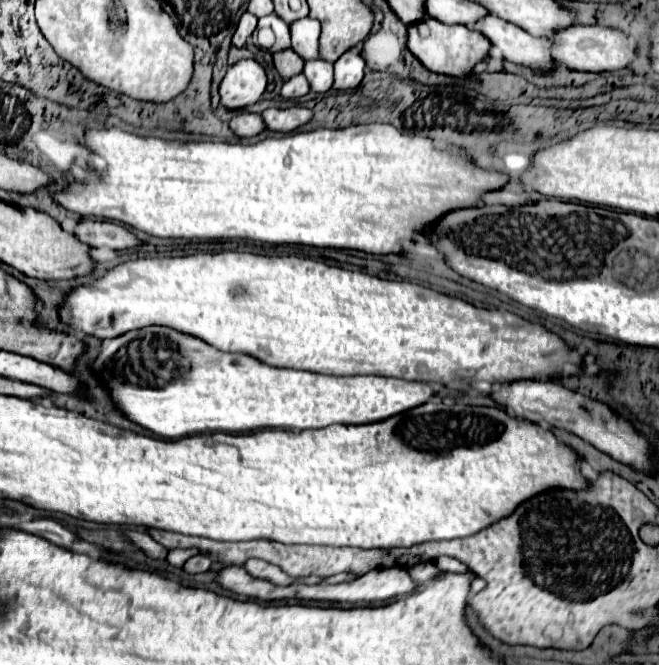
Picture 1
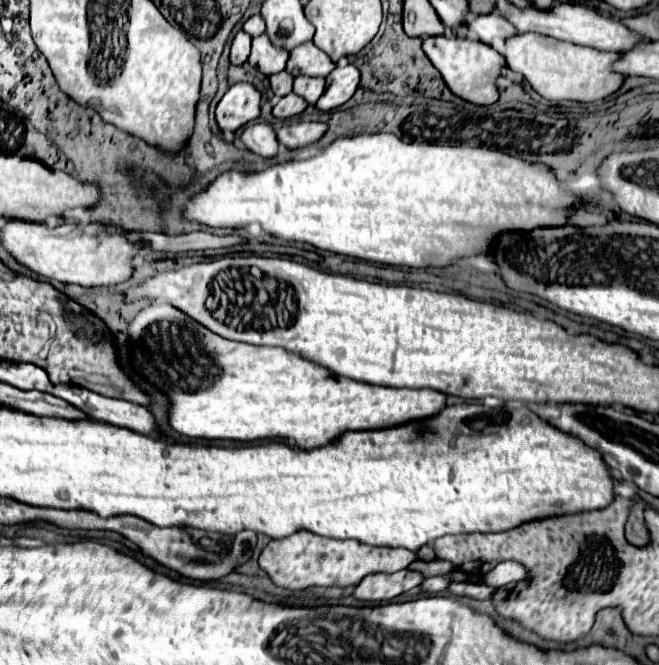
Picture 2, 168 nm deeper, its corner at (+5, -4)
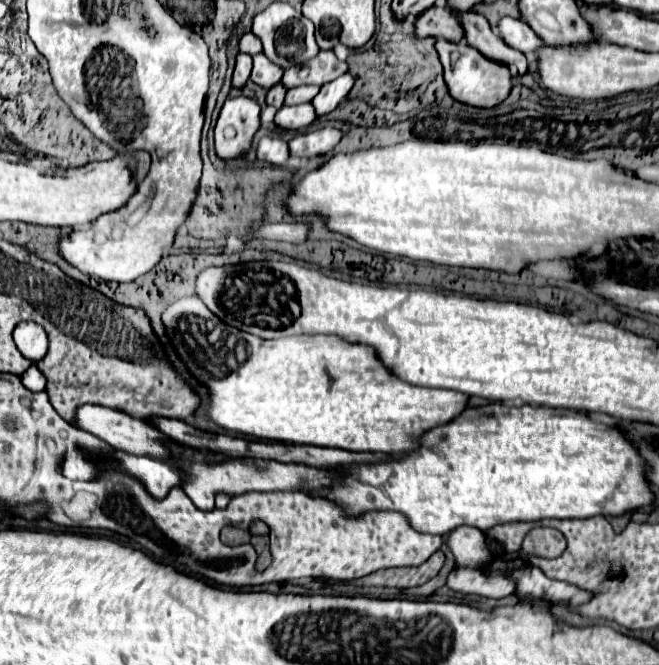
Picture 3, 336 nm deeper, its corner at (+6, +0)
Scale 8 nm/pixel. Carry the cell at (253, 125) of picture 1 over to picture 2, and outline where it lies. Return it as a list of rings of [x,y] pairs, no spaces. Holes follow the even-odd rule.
[[[251,123],[251,125],[247,125],[243,135],[241,135],[241,141],[255,155],[261,155],[265,159],[277,157],[279,143],[277,143],[277,135],[275,135],[275,131],[269,123]]]

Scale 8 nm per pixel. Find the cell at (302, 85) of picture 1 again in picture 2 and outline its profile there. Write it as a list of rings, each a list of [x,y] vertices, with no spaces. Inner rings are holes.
[[[289,93],[289,95],[285,95],[285,97],[273,107],[273,117],[277,117],[277,119],[291,119],[291,117],[303,113],[305,109],[307,109],[305,99],[301,99],[301,97],[295,95],[295,93]]]

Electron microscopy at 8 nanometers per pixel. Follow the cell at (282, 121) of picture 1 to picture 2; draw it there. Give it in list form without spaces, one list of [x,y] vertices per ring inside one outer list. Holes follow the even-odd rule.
[[[299,121],[299,123],[287,123],[281,129],[277,129],[277,139],[287,149],[299,149],[309,143],[317,143],[325,135],[325,131],[327,131],[325,123]]]

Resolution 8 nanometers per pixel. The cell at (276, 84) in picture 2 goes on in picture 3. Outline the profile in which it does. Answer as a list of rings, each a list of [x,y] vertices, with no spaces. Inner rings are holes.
[[[276,83],[276,85],[268,91],[268,95],[266,95],[266,103],[268,103],[268,105],[274,105],[276,109],[280,109],[282,103],[284,103],[284,95],[286,95],[286,87],[284,87],[282,83]]]

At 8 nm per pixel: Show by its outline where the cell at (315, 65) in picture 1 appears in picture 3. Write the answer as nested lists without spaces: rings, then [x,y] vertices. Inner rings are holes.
[[[300,85],[300,87],[292,87],[286,93],[286,105],[298,105],[298,103],[308,103],[316,97],[316,93],[320,91],[318,85]]]

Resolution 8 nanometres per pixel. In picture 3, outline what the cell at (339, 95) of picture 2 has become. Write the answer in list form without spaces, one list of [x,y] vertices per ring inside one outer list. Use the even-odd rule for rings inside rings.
[[[344,73],[338,79],[324,83],[320,93],[312,99],[316,115],[326,115],[326,113],[334,111],[338,107],[338,103],[350,93],[352,85],[354,85],[354,77],[350,73]]]

